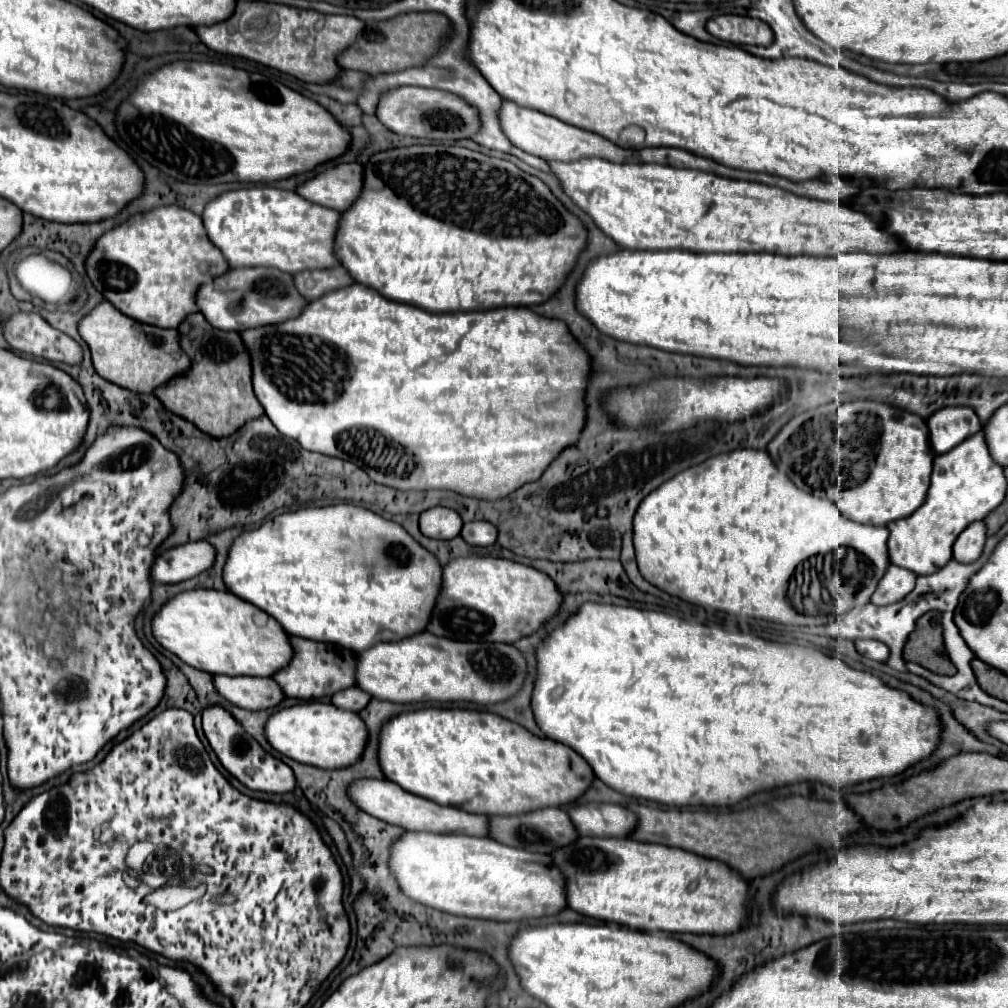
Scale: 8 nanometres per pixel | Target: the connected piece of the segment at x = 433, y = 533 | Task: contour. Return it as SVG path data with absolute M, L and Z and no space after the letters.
M436 506L420 514L420 532L426 534L428 538L450 540L460 534L460 528L462 528L462 518L450 508Z

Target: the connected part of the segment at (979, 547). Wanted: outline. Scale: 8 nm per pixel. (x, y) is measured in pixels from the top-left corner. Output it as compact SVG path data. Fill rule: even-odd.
M974 522L970 530L964 530L954 542L954 560L962 564L970 564L982 556L986 542L986 526L984 522Z

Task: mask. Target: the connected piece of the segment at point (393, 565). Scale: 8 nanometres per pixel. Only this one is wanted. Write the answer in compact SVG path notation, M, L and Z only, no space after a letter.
M336 504L336 506L326 506L326 508L302 508L296 512L286 512L286 514L276 516L274 520L268 520L266 524L262 524L260 528L252 532L244 532L240 538L236 538L236 542L230 548L230 554L224 566L224 582L230 592L240 596L242 600L248 600L250 604L258 606L270 616L274 616L282 624L282 628L286 628L290 636L310 638L316 642L334 642L354 652L364 652L372 648L376 642L398 642L398 640L410 638L412 634L420 634L426 630L430 622L430 614L436 606L436 598L442 590L442 566L438 558L432 552L428 552L424 546L420 546L400 524L384 520L382 516L366 508L354 506L354 504Z

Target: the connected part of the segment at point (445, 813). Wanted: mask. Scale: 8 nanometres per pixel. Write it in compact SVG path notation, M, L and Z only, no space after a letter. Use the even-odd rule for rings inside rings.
M356 780L350 790L350 798L362 808L364 812L388 822L396 824L404 830L414 830L414 832L436 832L436 834L466 834L466 836L488 836L490 828L490 818L480 816L480 814L470 814L464 812L456 806L440 806L436 802L430 802L426 798L420 798L416 794L410 794L402 790L398 784L390 780Z

